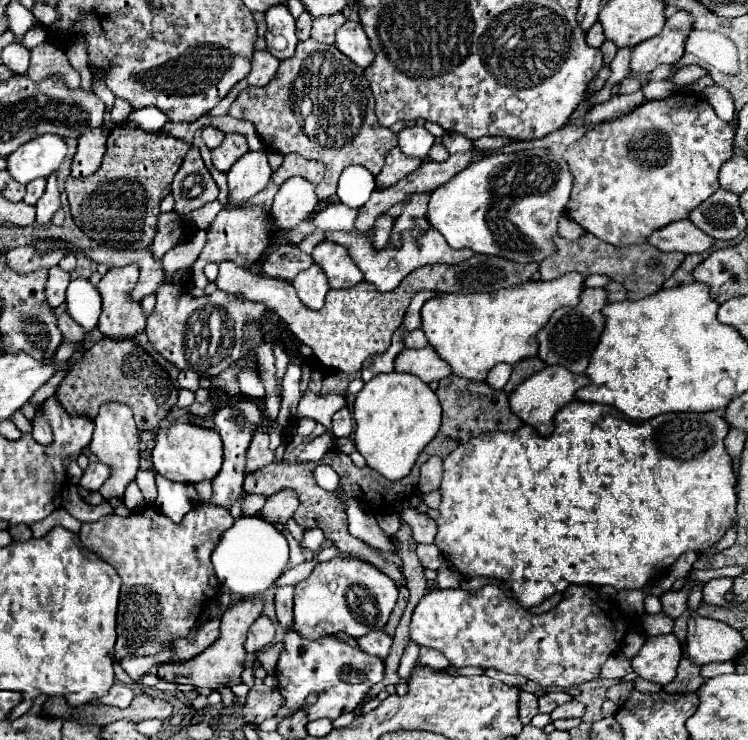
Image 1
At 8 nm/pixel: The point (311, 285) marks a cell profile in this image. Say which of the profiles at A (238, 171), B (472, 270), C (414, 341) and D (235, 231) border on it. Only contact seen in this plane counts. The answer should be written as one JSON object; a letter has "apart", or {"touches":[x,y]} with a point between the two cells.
{"A":"apart","B":{"touches":[305,303]},"C":"apart","D":"apart"}

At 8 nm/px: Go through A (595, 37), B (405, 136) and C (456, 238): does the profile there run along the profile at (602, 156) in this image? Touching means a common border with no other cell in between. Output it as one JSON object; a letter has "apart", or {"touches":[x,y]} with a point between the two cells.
{"A":"apart","B":"apart","C":{"touches":[572,182]}}

